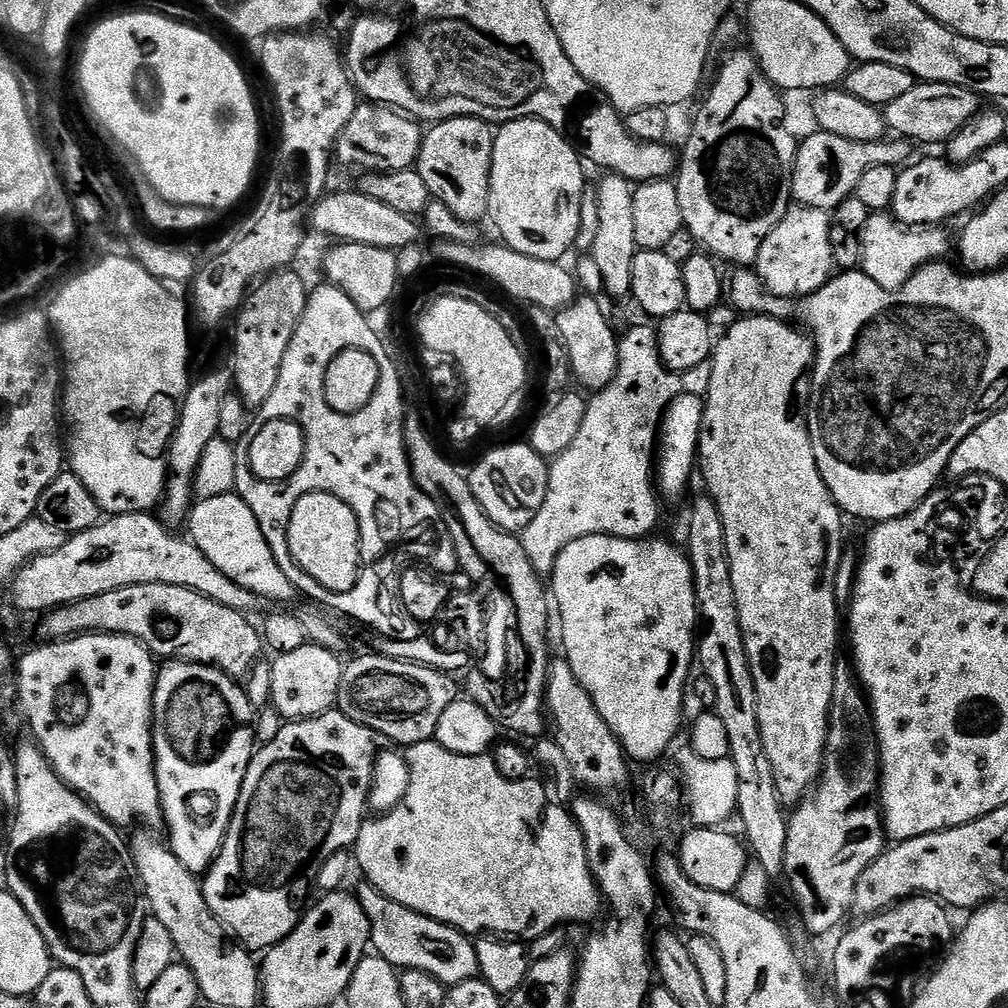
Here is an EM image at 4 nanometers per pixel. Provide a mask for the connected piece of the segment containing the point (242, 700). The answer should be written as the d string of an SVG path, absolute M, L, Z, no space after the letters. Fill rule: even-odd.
M187 660L168 662L156 673L154 698L152 699L152 749L156 755L156 781L160 791L160 805L164 811L164 824L168 828L167 843L172 852L193 874L203 874L212 865L212 859L220 853L228 823L242 782L246 778L248 764L257 747L254 731L254 709L247 691L240 688L233 677L209 664L189 664ZM196 800L209 800L212 813L205 820L195 816Z

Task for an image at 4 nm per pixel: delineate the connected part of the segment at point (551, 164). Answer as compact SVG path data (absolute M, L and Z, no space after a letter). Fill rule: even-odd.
M509 120L507 124L499 125L495 137L488 216L493 226L500 231L499 239L507 247L530 258L563 261L563 256L568 251L573 251L582 218L582 198L586 181L585 165L580 153L565 136L554 130L554 126L541 120Z

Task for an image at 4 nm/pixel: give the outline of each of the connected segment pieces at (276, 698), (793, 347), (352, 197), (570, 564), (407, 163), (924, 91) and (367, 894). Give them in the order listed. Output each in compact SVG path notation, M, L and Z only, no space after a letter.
M307 643L290 654L279 654L271 661L274 681L271 707L281 721L309 720L333 711L340 699L344 664L337 653L326 650L314 643Z
M748 314L737 324L728 328L724 337L715 341L712 350L712 373L710 386L703 393L704 417L700 426L700 447L698 449L698 472L704 475L707 495L718 506L722 514L722 526L726 530L726 554L730 558L730 582L734 582L734 602L738 606L738 622L742 626L746 658L754 678L754 690L758 698L758 730L762 734L762 750L766 750L766 758L770 758L770 766L774 774L774 786L781 801L785 805L795 806L812 791L820 779L820 767L824 765L825 738L828 736L828 711L834 694L834 678L836 677L836 647L842 636L842 618L838 616L836 607L836 571L844 544L844 524L839 506L832 500L826 482L822 482L822 474L818 470L818 462L814 458L814 450L808 433L808 394L812 386L812 369L816 363L816 341L807 331L799 327L791 328L791 323L776 319L771 314Z
M358 190L325 195L310 213L310 224L324 236L333 236L333 241L345 244L365 244L375 248L403 250L417 243L422 228L413 217L398 214L386 202L378 202Z
M587 536L587 537L586 537L586 538L578 538L578 542L570 542L570 546L566 546L566 550L562 550L562 554L558 554L558 558L557 558L557 559L556 559L556 565L555 565L555 566L554 566L554 570L553 570L553 571L552 571L552 575L551 575L551 577L550 577L550 596L551 596L551 599L552 599L552 600L553 600L553 601L554 601L554 604L555 604L555 607L556 607L556 604L557 604L557 606L558 606L558 607L560 607L560 636L561 636L561 638L562 638L562 639L564 639L564 652L562 652L562 656L563 656L563 659L565 659L565 660L567 660L567 662L568 662L568 665L569 665L569 666L570 666L570 670L574 670L574 674L575 674L575 675L576 675L576 677L577 677L577 678L578 678L578 682L579 682L579 683L580 683L580 685L582 685L582 687L583 687L583 688L584 688L584 689L585 689L585 690L586 690L586 694L590 694L590 698L591 698L591 699L592 699L592 701L593 701L593 702L594 702L594 706L595 706L595 707L596 707L596 709L597 709L597 710L598 710L598 714L602 714L602 722L606 722L606 726L610 726L610 730L611 730L611 731L612 731L612 733L613 733L613 734L614 734L614 738L618 738L618 742L619 742L619 743L620 743L620 744L621 744L621 746L622 746L622 747L623 747L623 748L624 748L624 754L625 754L625 756L627 756L627 757L628 757L628 759L629 759L629 761L632 761L632 762L636 762L636 760L656 760L656 759L658 759L658 758L659 758L659 756L660 756L660 755L662 755L662 754L663 754L663 752L664 752L664 751L666 751L666 750L667 750L667 748L668 748L668 747L670 747L670 746L671 746L671 744L672 744L672 739L674 739L674 738L675 738L675 736L676 736L676 735L678 735L678 734L679 734L679 732L680 732L680 723L682 723L682 722L683 722L683 720L684 720L684 687L686 687L686 686L687 686L687 684L688 684L688 675L690 675L690 674L691 674L691 672L692 672L692 664L693 664L693 668L694 668L694 661L695 661L695 660L696 660L696 659L697 659L697 656L698 656L698 605L697 605L697 602L696 602L696 595L695 595L695 594L694 594L694 574L693 574L693 573L692 573L692 567L691 567L691 566L690 566L690 562L689 562L689 561L688 561L688 554L687 554L687 551L685 551L685 549L684 549L684 548L683 548L683 547L681 547L681 545L680 545L680 548L679 548L679 546L678 546L678 545L676 545L676 544L671 544L671 542L670 542L670 541L668 541L668 540L652 540L652 539L653 539L653 538L641 538L641 539L639 539L639 540L627 540L627 539L626 539L626 538L618 538L618 537L617 537L617 536Z
M364 102L356 107L354 118L346 122L342 134L336 139L334 160L344 168L357 168L357 173L360 174L404 174L415 165L416 159L420 157L420 147L423 141L424 132L413 117L382 104Z
M918 82L910 90L906 90L906 94L902 94L899 98L894 98L894 102L883 105L884 123L889 133L895 134L897 137L903 138L909 142L920 144L940 144L947 145L950 138L954 138L954 134L958 134L958 130L962 130L962 126L966 126L966 122L970 122L970 118L974 118L982 110L982 97L974 90L966 90L962 86L950 86L942 82Z
M361 883L358 899L370 926L370 944L375 955L386 958L398 970L422 970L445 986L461 984L479 977L478 954L473 937L418 914L390 898L386 898L371 884Z

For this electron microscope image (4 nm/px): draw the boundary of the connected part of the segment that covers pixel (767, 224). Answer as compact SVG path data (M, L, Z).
M732 50L724 57L724 65L716 72L716 81L712 84L712 89L708 92L708 97L704 101L699 102L695 109L695 120L693 122L693 133L690 138L682 146L682 155L678 160L678 171L674 176L674 183L678 190L678 206L682 206L682 218L684 219L684 227L690 230L690 234L694 234L697 245L705 253L711 254L717 261L725 260L728 264L740 264L736 266L752 266L755 265L758 258L758 250L762 250L762 242L770 234L770 230L774 226L778 226L778 222L782 222L782 218L788 212L792 199L792 171L796 165L796 150L798 147L797 137L792 137L788 133L788 128L784 125L784 104L780 101L781 93L766 78L766 74L762 70L762 66L757 62L751 51L736 52Z

